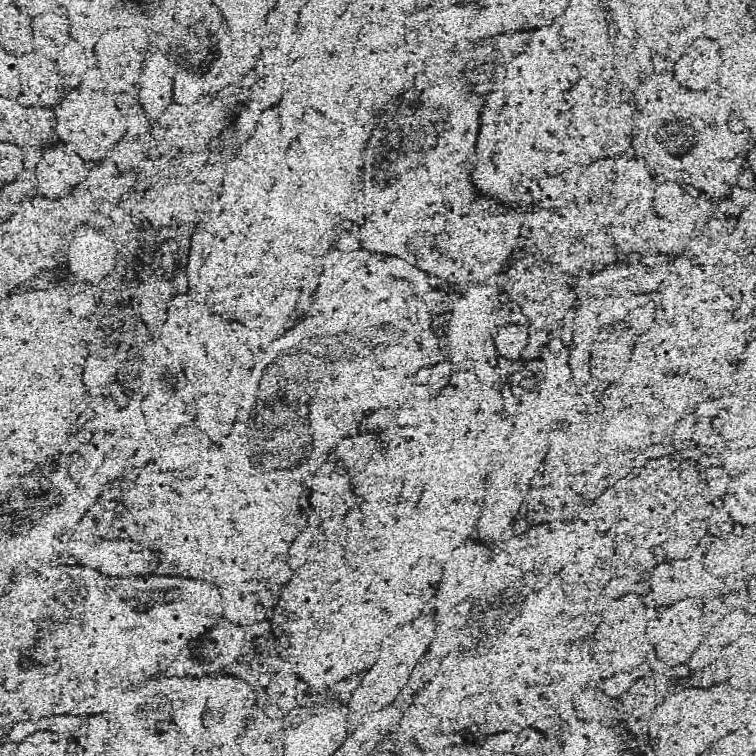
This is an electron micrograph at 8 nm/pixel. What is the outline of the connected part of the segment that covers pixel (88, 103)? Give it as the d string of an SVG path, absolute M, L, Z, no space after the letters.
M86 70L82 74L80 86L66 92L58 108L54 127L55 134L74 146L82 160L98 160L110 152L122 138L126 138L126 120L114 102L114 92L102 86L100 72Z

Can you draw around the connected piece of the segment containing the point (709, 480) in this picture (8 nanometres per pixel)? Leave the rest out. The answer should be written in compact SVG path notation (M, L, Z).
M714 468L706 474L706 484L716 498L722 498L730 486L730 478L720 468Z

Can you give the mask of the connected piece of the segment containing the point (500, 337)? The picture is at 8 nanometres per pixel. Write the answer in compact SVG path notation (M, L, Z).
M506 324L502 326L492 342L494 342L494 348L496 348L496 354L508 362L516 360L520 354L522 354L522 348L524 348L524 340L526 340L526 332L518 326L512 326L512 324Z

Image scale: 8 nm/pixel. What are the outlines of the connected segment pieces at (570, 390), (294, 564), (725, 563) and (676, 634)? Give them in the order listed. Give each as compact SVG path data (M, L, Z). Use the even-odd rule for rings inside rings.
M552 338L536 358L526 362L512 376L510 392L514 394L514 424L508 440L492 454L488 462L482 516L476 530L476 536L486 540L506 532L514 516L520 512L530 482L544 472L544 458L550 452L550 436L580 422L586 408L572 384L568 350L558 338Z
M308 528L308 530L304 530L304 532L300 532L296 536L294 544L286 552L286 566L290 566L290 570L296 570L306 560L306 550L308 550L308 546L312 542L312 536L314 536L312 528Z
M726 536L716 540L706 554L706 570L716 578L726 578L728 574L742 570L748 560L748 548L738 536Z
M684 600L684 602L676 602L674 606L664 608L656 620L650 620L646 624L646 634L648 634L648 640L650 640L656 656L666 666L674 668L674 666L680 666L680 664L688 664L694 648L706 640L706 626L702 624L700 606Z

